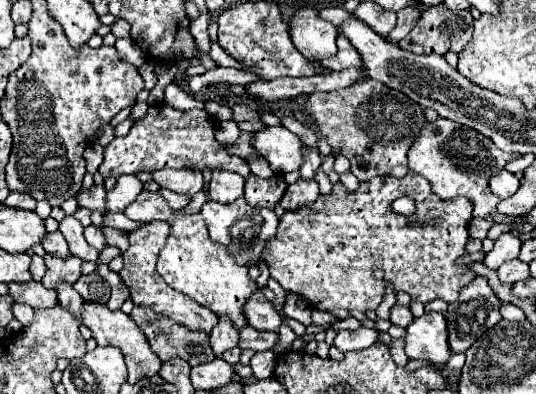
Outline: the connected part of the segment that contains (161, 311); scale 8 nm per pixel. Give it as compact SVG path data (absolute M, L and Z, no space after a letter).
M153 221L149 225L143 225L143 227L131 231L129 233L129 249L121 253L123 269L119 271L119 275L121 275L123 283L127 285L127 289L131 293L131 301L137 307L149 307L157 315L173 319L175 323L179 323L179 325L183 325L187 329L209 333L217 325L217 315L213 311L201 307L199 303L195 303L187 295L181 295L179 291L171 289L155 269L159 249L165 245L167 237L169 237L169 225L165 221Z

